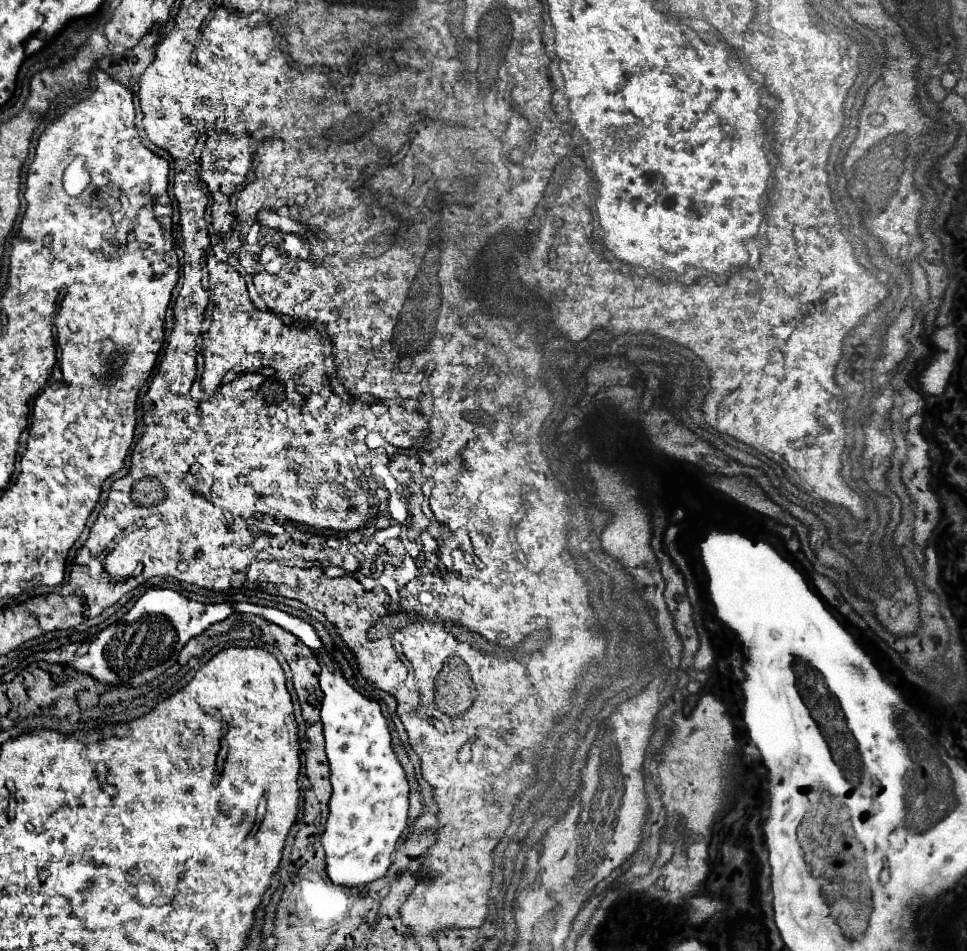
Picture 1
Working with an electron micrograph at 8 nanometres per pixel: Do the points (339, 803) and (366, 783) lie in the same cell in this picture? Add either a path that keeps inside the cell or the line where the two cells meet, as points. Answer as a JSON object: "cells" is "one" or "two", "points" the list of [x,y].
{"cells":"one","points":[[356,798]]}

